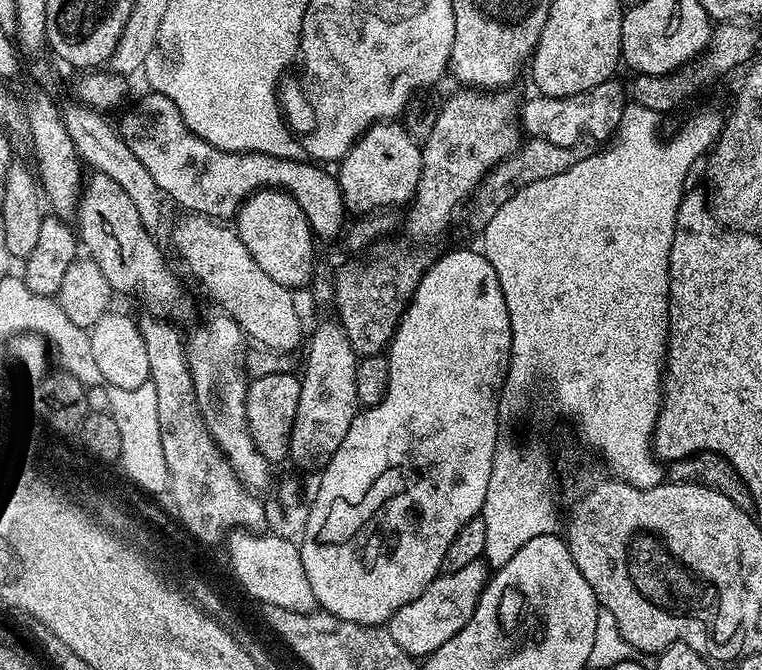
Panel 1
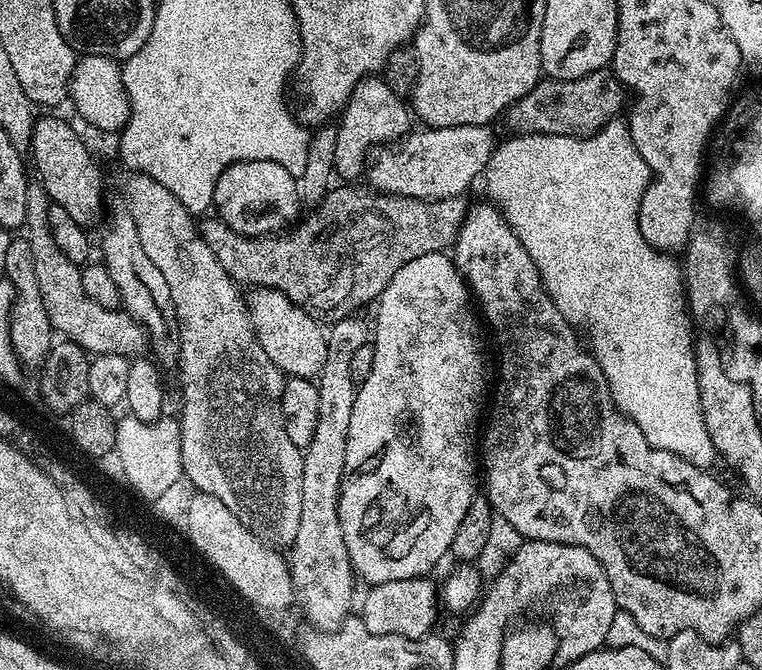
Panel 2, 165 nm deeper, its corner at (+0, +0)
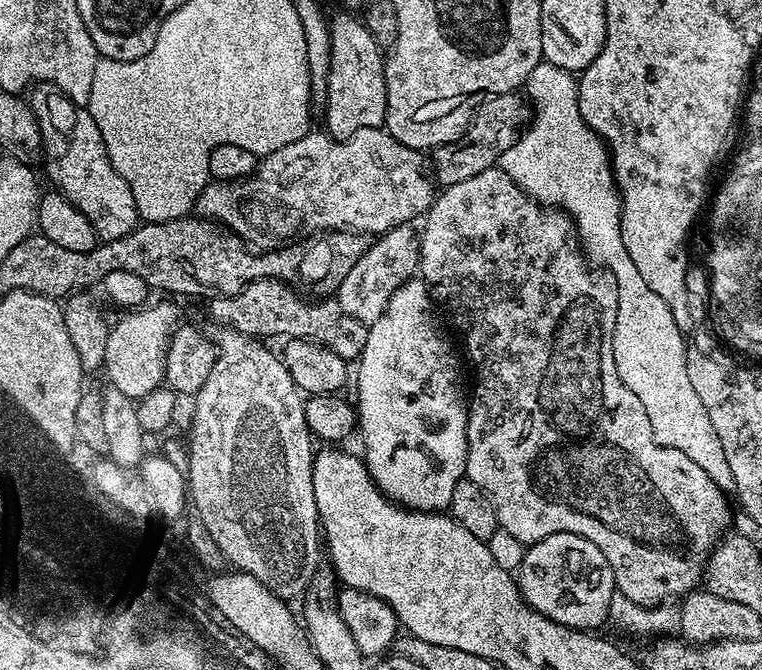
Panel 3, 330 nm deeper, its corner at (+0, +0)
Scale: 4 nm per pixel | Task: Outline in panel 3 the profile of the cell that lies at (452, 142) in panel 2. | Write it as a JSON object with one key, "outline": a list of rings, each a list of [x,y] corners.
{"outline":[[[383,127],[367,128],[366,130],[358,130],[358,134],[354,134],[345,140],[336,140],[333,136],[328,135],[327,131],[309,130],[305,136],[298,138],[298,142],[290,142],[290,146],[282,146],[282,150],[276,150],[274,154],[263,157],[257,163],[255,172],[251,176],[246,176],[242,180],[217,180],[213,179],[203,190],[200,191],[200,197],[196,199],[195,211],[201,217],[207,218],[221,226],[232,235],[240,237],[245,245],[251,246],[256,250],[271,250],[274,248],[284,248],[288,244],[294,244],[302,240],[308,239],[322,232],[335,232],[337,230],[351,230],[361,234],[369,234],[368,232],[376,232],[374,234],[383,234],[389,232],[392,228],[397,228],[403,224],[412,224],[419,221],[421,217],[427,213],[432,206],[432,201],[438,195],[437,185],[434,183],[433,177],[424,173],[424,164],[426,168],[426,160],[424,160],[417,149],[410,146],[402,146],[402,142],[398,142]]]}

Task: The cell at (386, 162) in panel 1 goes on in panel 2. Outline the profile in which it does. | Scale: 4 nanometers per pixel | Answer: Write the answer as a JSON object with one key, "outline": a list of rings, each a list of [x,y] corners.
{"outline":[[[379,75],[366,76],[358,82],[358,86],[354,86],[354,90],[350,94],[350,98],[346,101],[342,111],[339,113],[338,121],[335,125],[337,141],[334,149],[335,175],[344,179],[344,182],[356,182],[356,180],[365,175],[366,165],[369,163],[370,157],[375,149],[391,144],[407,136],[410,131],[408,125],[408,116],[410,117],[410,108],[407,103],[398,94],[394,94],[394,90],[390,90],[390,86],[386,86],[386,82]]]}

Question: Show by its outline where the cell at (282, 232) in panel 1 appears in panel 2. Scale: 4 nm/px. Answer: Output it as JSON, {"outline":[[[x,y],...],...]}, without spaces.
{"outline":[[[265,160],[238,162],[222,170],[222,174],[216,179],[212,202],[215,215],[224,220],[226,226],[230,226],[230,230],[243,236],[279,234],[285,231],[302,212],[297,177],[292,176],[290,170],[278,166],[278,162]]]}

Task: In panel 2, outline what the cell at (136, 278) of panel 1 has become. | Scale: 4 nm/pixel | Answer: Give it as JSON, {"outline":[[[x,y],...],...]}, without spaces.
{"outline":[[[44,115],[37,119],[32,131],[30,164],[36,167],[35,179],[46,190],[49,201],[62,206],[62,210],[66,210],[74,222],[91,226],[96,219],[101,219],[100,199],[104,196],[104,176],[91,150],[84,145],[83,138],[66,121]]]}

